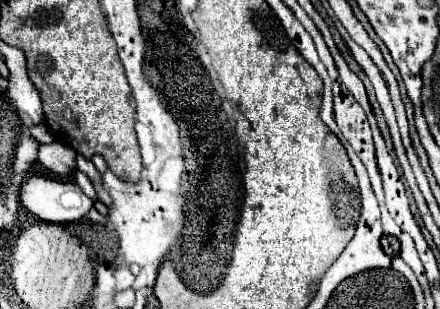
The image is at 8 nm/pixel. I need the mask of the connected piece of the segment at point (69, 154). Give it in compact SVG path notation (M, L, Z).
M52 142L50 146L40 146L38 148L38 160L40 164L50 170L50 172L56 172L56 174L72 174L76 170L76 152L62 144L62 142Z

